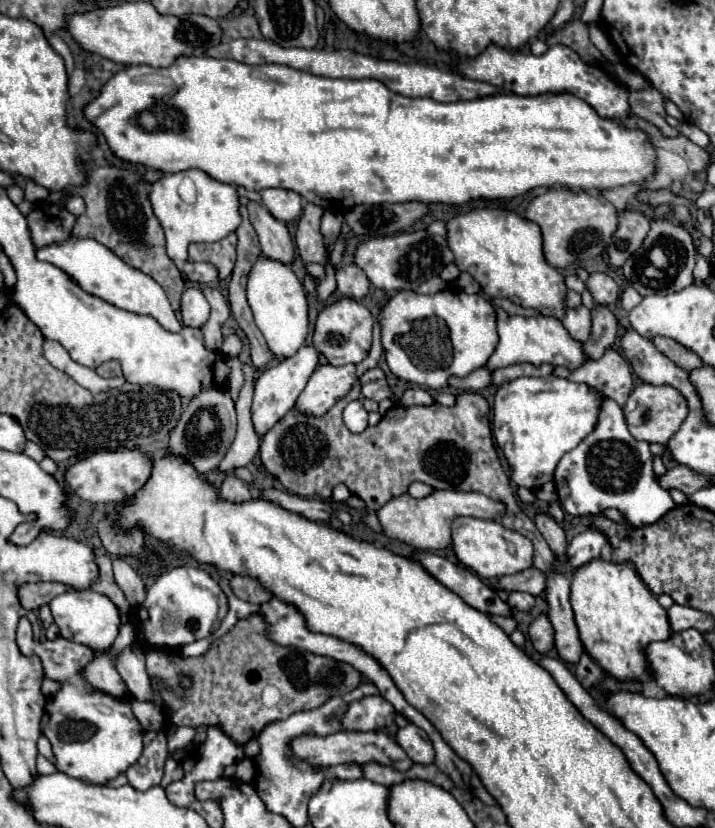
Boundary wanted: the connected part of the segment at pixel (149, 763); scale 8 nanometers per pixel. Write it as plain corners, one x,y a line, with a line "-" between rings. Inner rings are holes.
148,731
144,735
142,757
126,771
128,783
138,791
146,791
158,785
162,779
166,759
168,759
168,751
166,751
164,731

